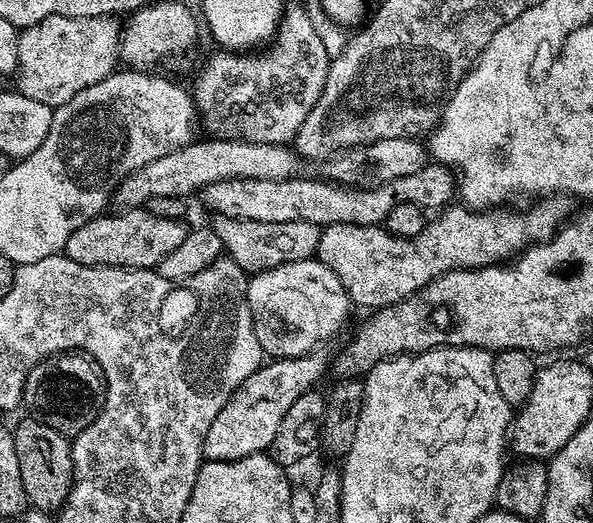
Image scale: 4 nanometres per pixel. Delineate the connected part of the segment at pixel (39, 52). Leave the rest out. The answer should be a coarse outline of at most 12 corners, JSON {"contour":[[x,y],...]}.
{"contour":[[121,21],[20,32],[17,91],[53,110],[111,76]]}

